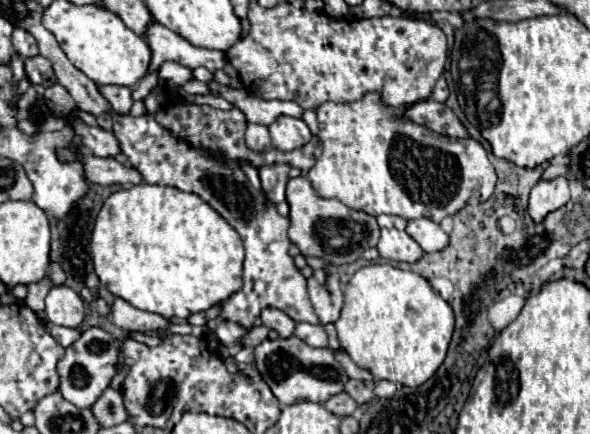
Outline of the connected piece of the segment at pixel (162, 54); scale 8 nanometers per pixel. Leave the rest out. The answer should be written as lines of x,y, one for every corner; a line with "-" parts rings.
156,21
150,25
150,29
146,33
146,41
152,51
152,63
150,63
150,71
148,71
146,79
140,79
132,87
132,97
136,101
140,101
148,95
148,91
144,91
144,87
146,89
156,87
158,67
164,61
176,61
190,69
206,67
210,73
216,73
218,69
222,69
226,65
226,53
194,47
188,41
184,41
184,37
180,37
178,33
172,33
170,29
166,29
164,25
156,23

